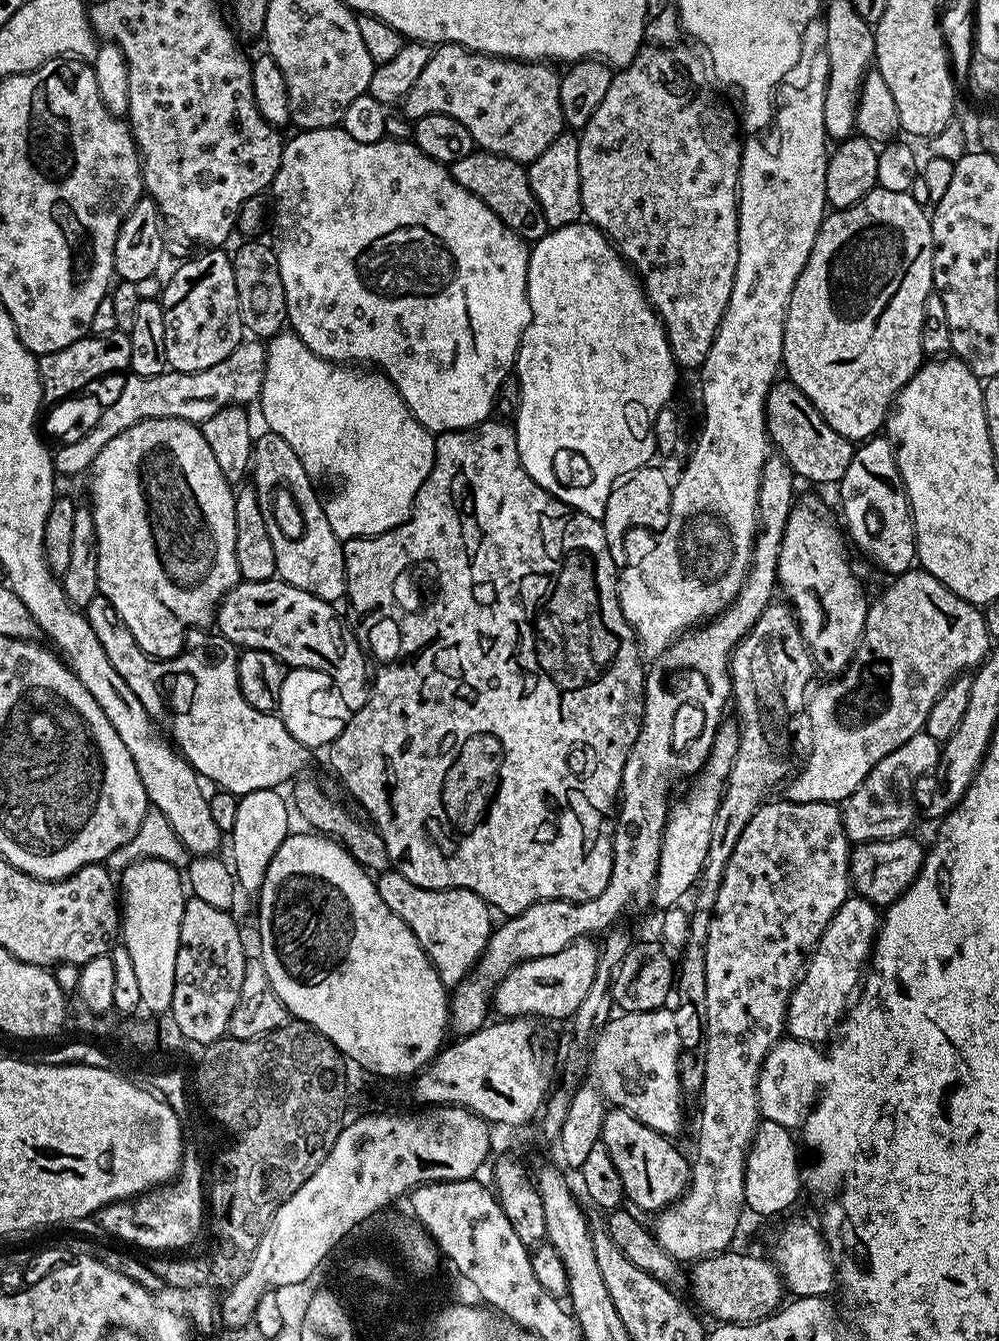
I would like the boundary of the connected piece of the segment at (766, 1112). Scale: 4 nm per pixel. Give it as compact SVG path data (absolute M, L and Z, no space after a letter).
M789 1036L772 1047L759 1072L758 1100L763 1119L777 1122L789 1130L799 1129L803 1125L808 1107L816 1102L824 1080L822 1068L824 1066L825 1069L826 1060L819 1052L817 1045Z

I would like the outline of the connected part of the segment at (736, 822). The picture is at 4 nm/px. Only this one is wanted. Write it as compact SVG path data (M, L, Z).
M773 602L754 622L754 626L738 642L732 652L728 666L732 675L731 699L736 700L736 712L740 726L738 754L734 754L734 766L730 766L728 781L718 806L718 814L714 814L714 830L710 830L710 850L706 850L706 862L700 871L698 887L695 889L696 909L690 912L690 930L688 942L682 949L684 957L678 960L678 971L674 985L674 1000L690 1000L690 1002L706 1002L706 938L710 934L710 918L714 910L714 902L718 902L718 890L722 886L722 878L726 874L726 862L730 862L730 854L734 854L734 846L738 846L738 838L742 838L742 830L746 830L746 822L754 818L754 814L773 795L776 787L783 785L793 775L792 740L788 737L788 723L796 711L806 704L808 683L812 680L814 665L812 651L802 638L800 624L796 614L787 603Z

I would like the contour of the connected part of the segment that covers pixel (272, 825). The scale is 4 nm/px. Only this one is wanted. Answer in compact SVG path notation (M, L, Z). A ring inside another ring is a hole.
M263 788L239 797L238 818L234 821L234 830L230 834L232 840L230 867L241 893L259 893L262 878L266 874L266 866L270 866L270 858L274 858L278 846L290 834L290 827L288 828L290 804L285 797L283 800L280 794L277 789Z

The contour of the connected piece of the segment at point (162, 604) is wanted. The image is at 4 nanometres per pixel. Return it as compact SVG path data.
M154 418L143 420L110 438L102 450L98 450L98 458L94 458L90 469L92 476L92 501L90 507L96 531L96 553L98 554L98 586L99 595L105 596L114 606L114 610L122 618L130 634L136 639L141 652L157 660L172 660L185 651L184 631L187 628L200 628L203 624L211 625L216 619L216 609L220 600L233 586L239 584L242 577L238 570L238 558L234 558L234 502L236 492L233 485L222 474L214 453L210 451L201 425L191 424L188 420L178 418Z

